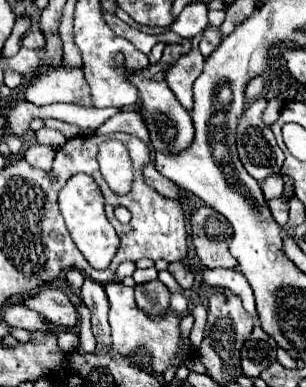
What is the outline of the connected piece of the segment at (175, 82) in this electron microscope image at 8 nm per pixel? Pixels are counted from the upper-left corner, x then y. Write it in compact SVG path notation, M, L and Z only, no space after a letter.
M192 48L166 72L166 84L186 110L192 110L192 84L200 76L202 64L204 56L198 52L198 48Z

